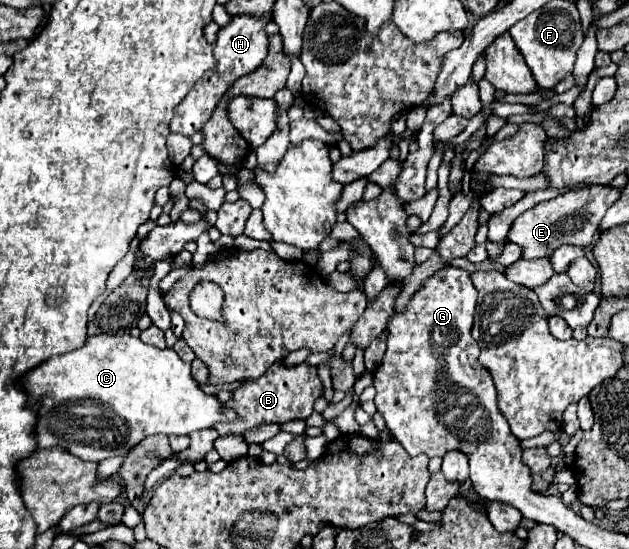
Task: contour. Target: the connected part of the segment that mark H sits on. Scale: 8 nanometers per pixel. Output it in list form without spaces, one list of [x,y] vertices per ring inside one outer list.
[[[234,16],[230,24],[218,30],[218,40],[214,44],[214,60],[216,66],[208,70],[196,86],[186,94],[186,98],[176,106],[174,118],[170,122],[170,130],[192,136],[194,132],[202,130],[202,126],[210,120],[218,100],[228,92],[228,88],[242,76],[254,72],[268,54],[268,34],[264,26],[272,20],[272,16]]]

